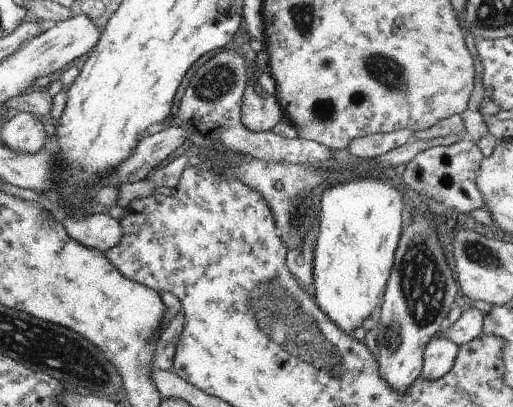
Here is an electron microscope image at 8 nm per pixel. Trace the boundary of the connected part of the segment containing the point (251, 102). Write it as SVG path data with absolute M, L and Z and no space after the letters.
M252 82L246 83L240 106L240 122L250 132L266 132L280 119L280 110L275 96L260 98L252 90Z

